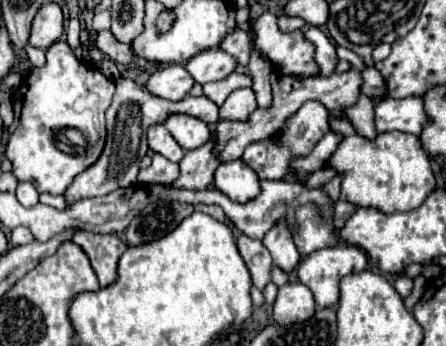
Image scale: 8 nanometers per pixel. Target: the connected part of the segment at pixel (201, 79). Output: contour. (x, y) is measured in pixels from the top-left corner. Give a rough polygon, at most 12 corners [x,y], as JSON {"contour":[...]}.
{"contour":[[219,48],[199,52],[185,64],[195,82],[229,76],[237,62]]}

